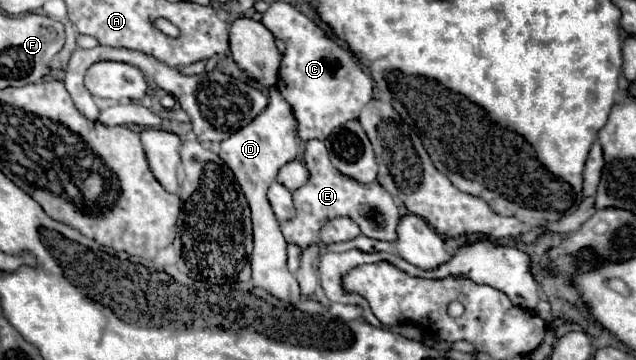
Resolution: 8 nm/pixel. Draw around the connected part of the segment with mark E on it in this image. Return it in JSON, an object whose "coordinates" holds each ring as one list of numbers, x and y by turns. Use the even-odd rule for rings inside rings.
{"coordinates":[[319,139,307,141,307,145,305,145,305,165,309,169,309,181,293,193,297,215,295,215,295,219,281,223,281,231,283,231,283,235,289,243,299,245,301,249,305,249,311,243,319,243,319,239,317,239,319,227,327,219,333,219,333,217,339,217,339,215,351,217,361,227,361,233,367,235,367,237,383,239,383,241,395,241,397,239,395,227,397,227,397,221,401,217,399,207,393,201,393,197,377,181,363,185,363,183,339,173,331,165,327,149,325,149,323,141,319,141]]}

